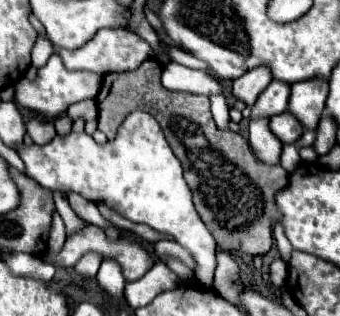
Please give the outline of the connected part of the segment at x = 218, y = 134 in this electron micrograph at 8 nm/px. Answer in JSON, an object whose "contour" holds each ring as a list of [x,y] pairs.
{"contour":[[[156,58],[144,60],[134,72],[116,72],[116,74],[106,74],[102,78],[102,88],[98,94],[98,130],[106,134],[108,140],[114,140],[114,134],[122,120],[134,112],[134,110],[144,110],[150,112],[162,126],[168,144],[172,146],[172,152],[176,158],[182,162],[186,182],[190,184],[194,192],[194,206],[202,218],[202,222],[208,226],[212,236],[218,242],[218,248],[226,252],[246,252],[246,254],[266,254],[272,248],[272,222],[278,218],[278,208],[274,204],[274,192],[286,188],[288,184],[288,172],[280,164],[262,164],[250,150],[248,142],[236,134],[236,132],[222,132],[214,124],[212,112],[210,112],[210,98],[208,96],[194,96],[194,94],[184,94],[184,92],[172,92],[166,90],[160,84],[160,74],[162,66]]]}

